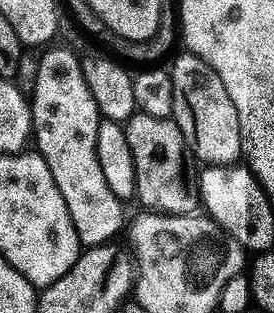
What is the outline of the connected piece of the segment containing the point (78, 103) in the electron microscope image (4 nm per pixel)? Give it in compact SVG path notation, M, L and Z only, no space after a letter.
M49 46L40 53L40 60L38 62L38 77L35 78L35 86L31 93L31 111L33 113L33 131L31 133L32 139L37 140L35 145L36 151L47 162L47 170L51 170L51 178L55 178L55 186L59 186L59 194L63 194L63 202L67 202L67 214L71 214L71 222L75 222L75 234L79 234L82 245L92 246L95 244L107 244L114 239L113 236L117 231L124 229L127 224L127 216L125 220L125 208L126 205L114 194L111 190L111 186L107 186L105 175L103 170L99 167L99 158L97 157L97 151L95 150L95 138L97 137L97 131L101 125L103 119L100 109L97 108L97 102L92 96L91 90L87 86L87 82L84 80L83 70L81 69L82 57L76 56L69 48L53 48Z

